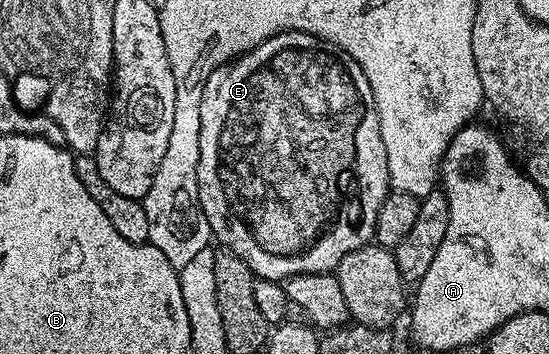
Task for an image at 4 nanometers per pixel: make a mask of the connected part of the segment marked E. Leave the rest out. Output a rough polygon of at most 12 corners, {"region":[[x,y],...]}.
{"region":[[310,33],[220,65],[199,203],[254,278],[333,273],[391,192],[371,83]]}

